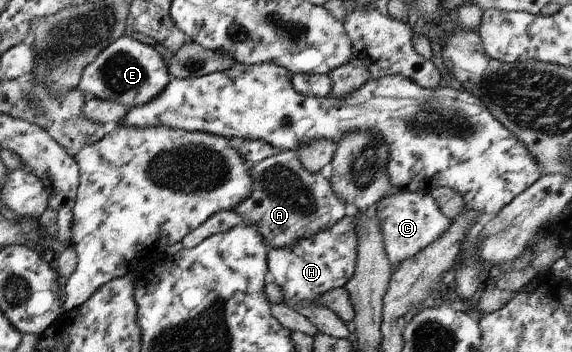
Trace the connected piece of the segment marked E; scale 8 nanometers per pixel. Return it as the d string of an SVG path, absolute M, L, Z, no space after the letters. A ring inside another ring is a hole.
M125 35L112 42L84 68L77 88L90 98L118 102L129 110L160 97L168 82L169 72L161 54L153 46L141 44L140 41L133 40L133 37Z

